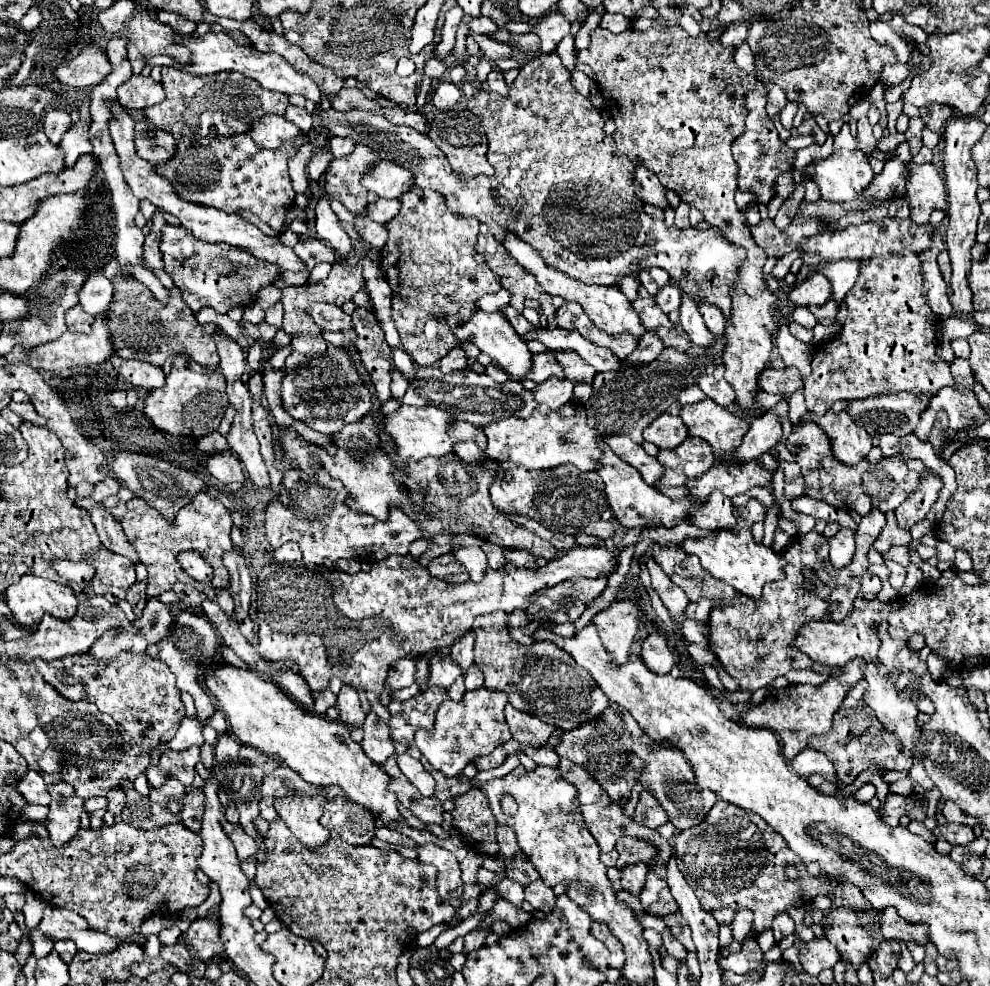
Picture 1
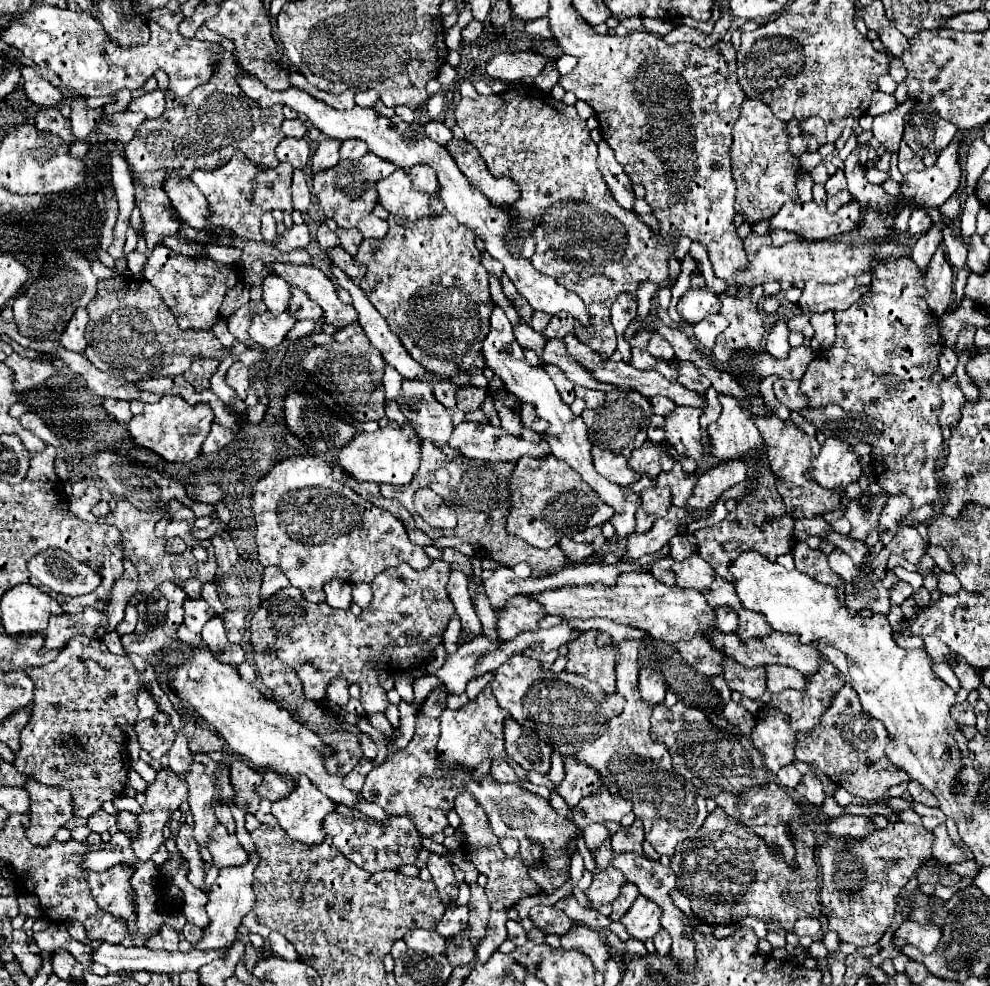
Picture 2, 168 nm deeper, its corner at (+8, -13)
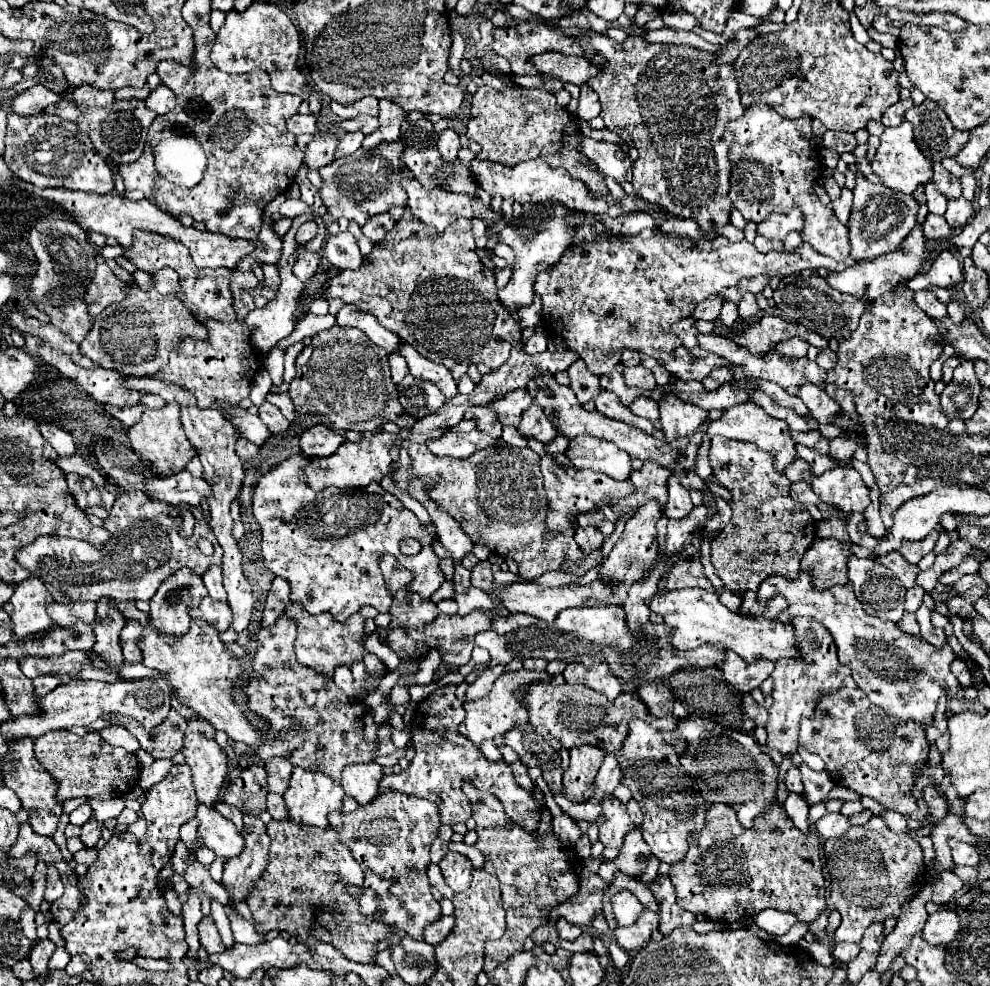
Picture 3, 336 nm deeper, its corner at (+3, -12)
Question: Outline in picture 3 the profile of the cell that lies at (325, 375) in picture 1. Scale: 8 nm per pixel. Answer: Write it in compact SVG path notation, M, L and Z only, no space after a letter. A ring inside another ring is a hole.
M323 424L311 426L301 434L301 450L309 456L309 458L319 458L319 456L331 456L341 444L343 444L343 436L339 436L337 432L329 430Z

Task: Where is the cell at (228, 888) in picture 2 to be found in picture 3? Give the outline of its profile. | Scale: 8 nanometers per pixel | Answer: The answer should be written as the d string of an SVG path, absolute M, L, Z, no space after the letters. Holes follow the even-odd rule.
M245 816L245 828L241 834L245 838L243 854L229 858L225 862L225 872L221 882L235 898L229 902L231 906L235 906L237 900L245 900L249 888L259 880L261 872L267 866L269 842L271 842L265 832L265 824L259 816Z

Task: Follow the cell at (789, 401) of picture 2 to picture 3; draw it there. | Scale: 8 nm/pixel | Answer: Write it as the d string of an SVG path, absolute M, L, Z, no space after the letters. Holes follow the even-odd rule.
M803 384L799 388L799 398L813 412L819 424L831 424L841 414L841 406L815 384Z

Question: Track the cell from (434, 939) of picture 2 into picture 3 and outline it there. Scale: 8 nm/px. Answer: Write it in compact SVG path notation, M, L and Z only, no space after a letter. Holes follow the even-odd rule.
M385 790L351 814L331 814L329 824L363 868L365 880L361 887L346 885L347 892L359 902L359 912L371 920L383 920L383 924L399 928L413 938L421 938L423 928L441 918L441 906L431 896L427 878L429 850L441 830L439 808L423 798Z

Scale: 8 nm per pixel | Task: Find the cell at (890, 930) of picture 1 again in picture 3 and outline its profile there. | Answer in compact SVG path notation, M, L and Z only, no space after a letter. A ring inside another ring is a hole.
M939 910L929 914L923 930L923 938L929 944L949 944L961 930L961 922L953 910Z

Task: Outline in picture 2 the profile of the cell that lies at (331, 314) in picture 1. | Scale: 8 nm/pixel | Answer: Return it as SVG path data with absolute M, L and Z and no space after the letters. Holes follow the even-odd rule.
M292 287L292 301L290 301L290 315L294 315L296 321L302 321L302 319L312 319L316 321L316 325L324 325L322 323L322 309L308 299L308 295L296 287Z

